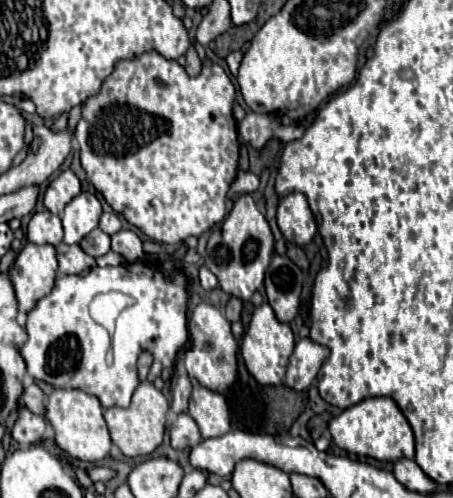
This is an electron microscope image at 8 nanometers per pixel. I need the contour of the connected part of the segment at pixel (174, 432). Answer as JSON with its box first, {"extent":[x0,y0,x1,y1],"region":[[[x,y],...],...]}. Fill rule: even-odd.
{"extent":[170,414,202,450],"region":[[[178,414],[178,418],[170,426],[170,440],[172,440],[172,448],[176,450],[192,448],[202,440],[200,430],[190,414]]]}

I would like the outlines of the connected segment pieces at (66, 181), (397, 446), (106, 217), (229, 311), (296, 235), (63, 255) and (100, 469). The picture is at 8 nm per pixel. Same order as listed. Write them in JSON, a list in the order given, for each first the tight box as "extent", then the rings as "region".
[{"extent":[44,170,80,214],"region":[[[64,170],[60,172],[60,176],[56,176],[46,192],[44,192],[44,206],[52,212],[52,214],[60,214],[64,210],[64,206],[78,196],[80,192],[80,180],[76,178],[76,174],[72,170]]]},{"extent":[330,398,414,462],"region":[[[368,398],[352,408],[346,408],[330,422],[330,434],[334,444],[342,450],[358,456],[370,456],[382,462],[394,462],[398,458],[414,458],[414,434],[412,428],[392,398]]]},{"extent":[100,212,122,234],"region":[[[104,212],[102,218],[100,218],[100,228],[106,232],[106,234],[116,234],[122,224],[120,224],[120,218],[116,214],[110,214],[110,212]]]},{"extent":[224,296,242,322],"region":[[[232,296],[232,298],[228,300],[228,304],[226,304],[224,314],[226,314],[226,318],[228,318],[230,322],[236,322],[236,320],[240,320],[240,312],[242,312],[242,300]]]},{"extent":[278,194,316,246],"region":[[[290,194],[278,204],[278,228],[294,246],[306,246],[316,236],[316,222],[302,194]]]},{"extent":[56,244,96,274],"region":[[[58,244],[56,246],[56,254],[58,254],[58,264],[60,264],[60,272],[64,274],[80,274],[90,270],[96,262],[92,256],[88,256],[78,244]]]},{"extent":[86,466,114,482],"region":[[[94,466],[94,468],[86,470],[86,474],[92,478],[92,482],[98,482],[98,480],[108,482],[114,476],[114,472],[108,466]]]}]

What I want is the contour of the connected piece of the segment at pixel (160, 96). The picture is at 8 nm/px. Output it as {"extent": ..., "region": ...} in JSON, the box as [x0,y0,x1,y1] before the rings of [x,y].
{"extent":[76,50,240,244],"region":[[[156,50],[136,54],[130,60],[118,60],[114,66],[114,72],[102,82],[100,92],[90,96],[82,104],[82,118],[76,124],[76,140],[80,144],[80,162],[82,168],[88,174],[88,180],[94,184],[94,188],[104,196],[104,200],[112,206],[114,212],[122,214],[132,226],[140,228],[148,238],[162,242],[162,244],[176,244],[186,240],[188,236],[200,236],[208,232],[214,224],[224,220],[226,216],[226,194],[236,178],[238,172],[238,156],[240,156],[240,144],[238,144],[238,132],[236,132],[236,120],[232,116],[232,108],[236,104],[236,88],[230,82],[228,74],[218,64],[204,64],[202,72],[198,76],[188,76],[186,70],[176,62],[168,60]]]}

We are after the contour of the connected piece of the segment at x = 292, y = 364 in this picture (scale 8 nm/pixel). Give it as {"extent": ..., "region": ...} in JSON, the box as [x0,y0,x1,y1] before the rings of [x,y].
{"extent":[286,338,328,390],"region":[[[302,338],[290,356],[288,372],[286,372],[286,386],[292,390],[306,390],[314,382],[326,358],[328,358],[326,346],[316,344],[310,338]]]}

